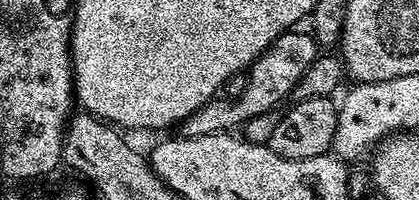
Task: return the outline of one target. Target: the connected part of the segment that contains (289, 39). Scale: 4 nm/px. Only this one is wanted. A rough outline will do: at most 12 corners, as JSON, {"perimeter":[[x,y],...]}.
{"perimeter":[[307,30],[283,31],[237,99],[211,99],[181,136],[228,133],[295,92],[316,60]]}

